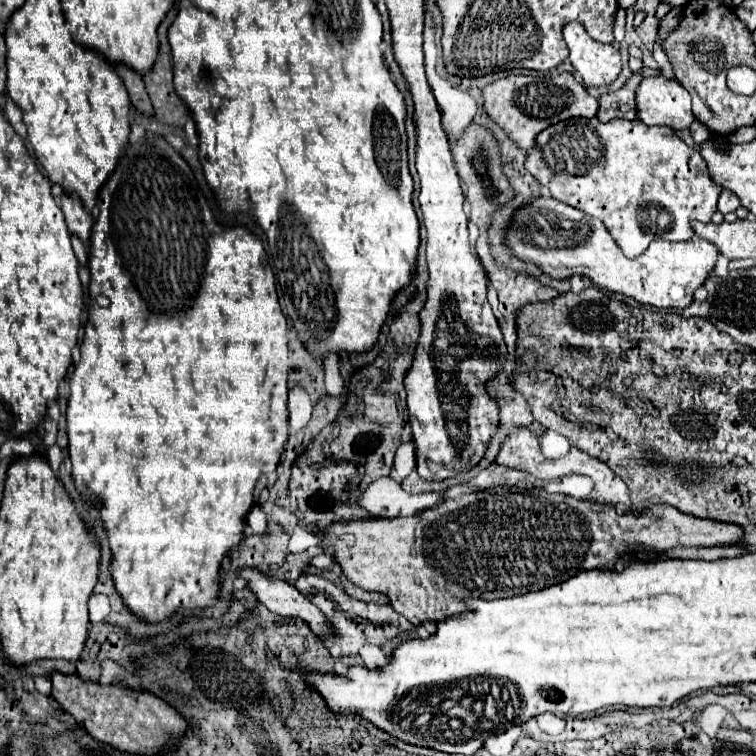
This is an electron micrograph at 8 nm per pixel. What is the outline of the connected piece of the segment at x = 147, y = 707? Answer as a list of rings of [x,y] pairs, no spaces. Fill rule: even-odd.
[[[53,673],[51,683],[51,697],[65,713],[75,717],[79,727],[83,727],[91,737],[129,753],[159,753],[165,741],[181,737],[187,727],[175,709],[149,691],[129,689],[119,683],[101,685],[99,681],[87,681],[77,675],[69,677],[63,673]]]

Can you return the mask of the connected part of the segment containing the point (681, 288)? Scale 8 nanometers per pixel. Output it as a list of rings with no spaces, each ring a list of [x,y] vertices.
[[[533,197],[521,209],[515,211],[505,231],[505,247],[513,257],[541,267],[541,271],[551,279],[565,281],[565,279],[571,279],[573,275],[581,275],[581,277],[587,277],[593,285],[597,285],[603,291],[621,293],[621,295],[633,297],[643,305],[651,305],[657,309],[685,309],[693,301],[693,291],[703,285],[703,281],[707,279],[709,271],[715,267],[715,261],[719,257],[717,249],[709,241],[693,237],[683,243],[653,241],[645,249],[645,253],[641,253],[635,259],[627,259],[621,253],[621,249],[615,245],[615,241],[611,241],[611,235],[607,233],[607,229],[599,219],[551,197]]]

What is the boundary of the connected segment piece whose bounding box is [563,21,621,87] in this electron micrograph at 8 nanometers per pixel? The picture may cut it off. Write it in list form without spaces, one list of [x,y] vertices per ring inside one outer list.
[[[567,23],[563,27],[563,39],[569,47],[569,59],[575,71],[581,73],[587,87],[609,85],[621,71],[621,55],[615,47],[593,41],[583,25]]]

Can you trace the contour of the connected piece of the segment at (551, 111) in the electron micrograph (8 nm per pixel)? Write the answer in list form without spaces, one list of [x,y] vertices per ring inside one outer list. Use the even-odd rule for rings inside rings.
[[[525,71],[483,87],[483,109],[519,149],[529,151],[537,133],[571,117],[595,117],[599,103],[585,91],[583,85],[575,83],[569,73]]]

